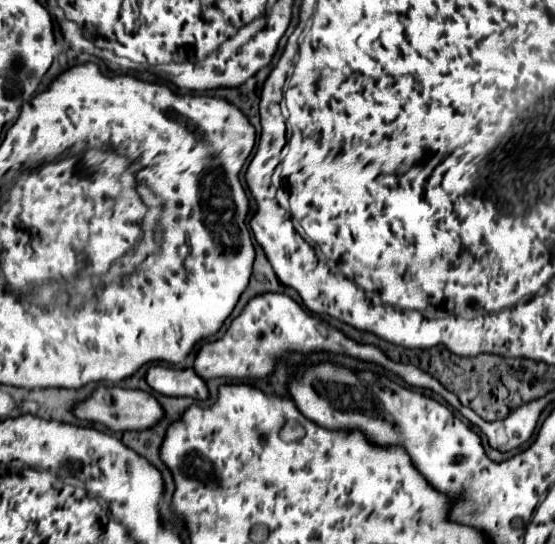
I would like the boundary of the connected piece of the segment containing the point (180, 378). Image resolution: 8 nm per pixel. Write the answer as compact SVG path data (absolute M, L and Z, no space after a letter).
M151 366L147 372L149 386L165 396L191 396L195 400L207 400L207 382L193 368L165 368Z

